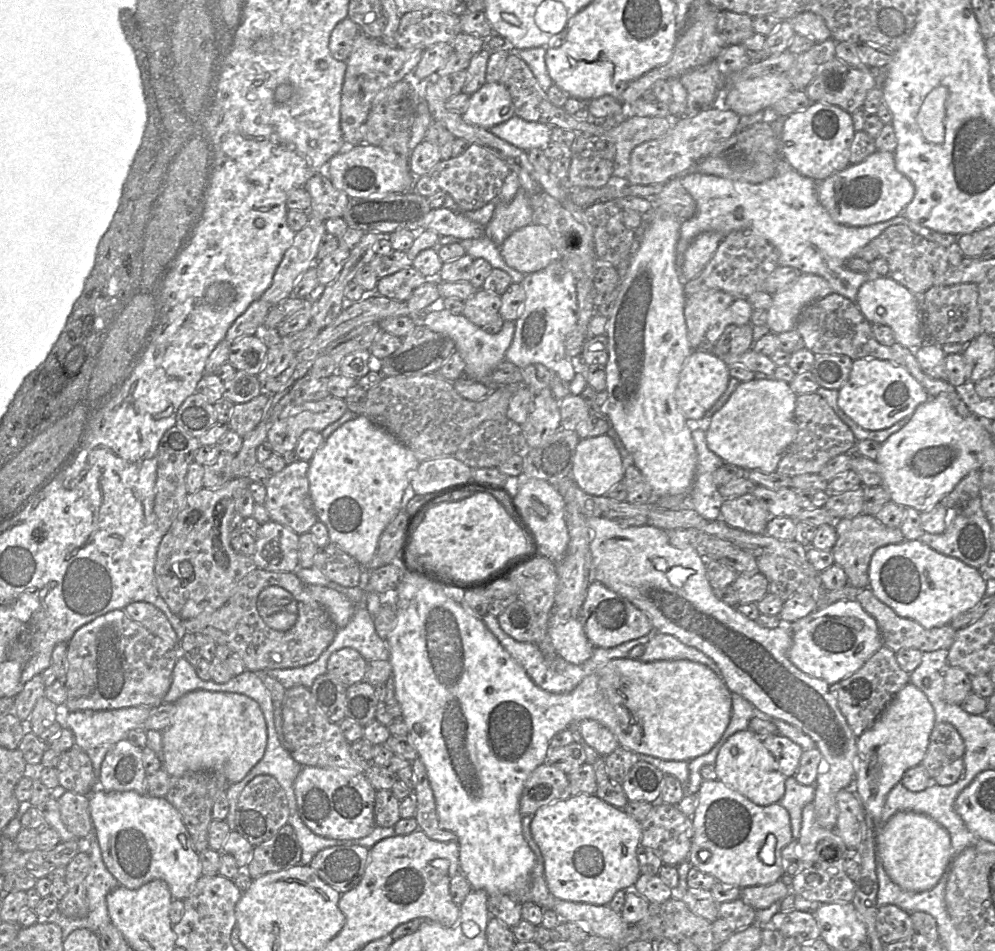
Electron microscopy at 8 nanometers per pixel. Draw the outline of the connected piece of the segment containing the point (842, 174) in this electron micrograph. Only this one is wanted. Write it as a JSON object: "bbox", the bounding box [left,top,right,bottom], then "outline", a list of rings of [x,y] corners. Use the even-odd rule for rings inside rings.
{"bbox":[817,151,915,227],"outline":[[[875,151],[857,164],[849,164],[817,183],[817,195],[821,205],[831,218],[851,227],[869,226],[902,215],[915,195],[911,180],[895,167],[894,152]]]}

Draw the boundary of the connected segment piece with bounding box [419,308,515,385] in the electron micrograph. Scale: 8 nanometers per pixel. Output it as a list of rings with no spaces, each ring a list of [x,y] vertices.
[[[447,309],[429,312],[420,316],[420,322],[435,332],[449,336],[455,342],[455,348],[460,352],[465,362],[463,377],[490,385],[490,373],[503,360],[511,345],[515,332],[515,322],[506,320],[497,334],[489,334],[481,327],[470,322],[462,314],[452,314]]]

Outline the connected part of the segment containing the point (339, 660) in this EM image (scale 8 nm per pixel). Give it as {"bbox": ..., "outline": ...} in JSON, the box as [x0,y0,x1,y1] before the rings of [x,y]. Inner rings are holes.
{"bbox":[327,648,366,687],"outline":[[[353,648],[335,651],[327,662],[327,673],[338,678],[347,687],[364,681],[366,659]]]}

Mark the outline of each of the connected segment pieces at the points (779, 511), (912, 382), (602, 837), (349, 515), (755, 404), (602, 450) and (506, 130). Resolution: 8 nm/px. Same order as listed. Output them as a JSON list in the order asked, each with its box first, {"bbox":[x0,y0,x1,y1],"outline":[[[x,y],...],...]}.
[{"bbox":[752,485,801,517],"outline":[[[757,485],[752,495],[760,500],[772,517],[790,517],[801,510],[799,496],[792,488],[768,489]]]},{"bbox":[838,358,928,430],"outline":[[[861,358],[853,361],[848,380],[838,391],[838,406],[857,425],[866,430],[884,430],[928,401],[928,393],[903,367],[887,360]]]},{"bbox":[530,794,641,905],"outline":[[[595,794],[569,796],[541,807],[530,830],[543,856],[548,889],[556,899],[608,905],[617,891],[631,889],[641,874],[637,859],[641,823]]]},{"bbox":[308,415,419,566],"outline":[[[364,415],[345,422],[338,429],[336,429],[314,453],[312,459],[309,461],[308,481],[310,495],[313,502],[315,512],[319,521],[324,523],[328,529],[330,542],[338,546],[345,553],[356,559],[361,566],[366,566],[370,563],[377,552],[378,543],[381,534],[387,525],[394,519],[394,517],[401,510],[401,500],[406,488],[411,484],[413,474],[416,472],[419,460],[414,455],[413,451],[399,441],[393,434],[378,426]]]},{"bbox":[706,380,797,471],"outline":[[[782,380],[741,382],[728,401],[711,418],[706,430],[708,448],[728,463],[745,470],[776,471],[797,434],[794,411],[797,396]]]},{"bbox":[570,434,624,496],"outline":[[[607,434],[580,439],[570,474],[586,493],[606,496],[624,478],[624,466],[614,440]]]},{"bbox":[489,115,552,152],"outline":[[[514,115],[489,130],[502,140],[528,152],[533,148],[542,148],[551,141],[552,127]]]}]

